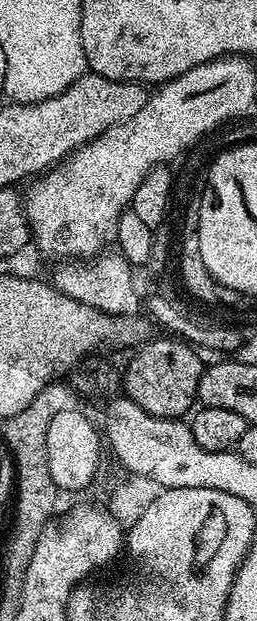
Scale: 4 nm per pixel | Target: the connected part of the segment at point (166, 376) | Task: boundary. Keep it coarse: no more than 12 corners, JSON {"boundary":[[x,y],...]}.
{"boundary":[[152,339],[122,387],[155,417],[196,403],[204,366],[186,341]]}

